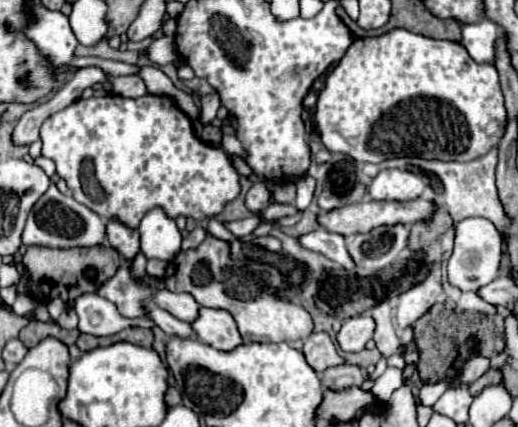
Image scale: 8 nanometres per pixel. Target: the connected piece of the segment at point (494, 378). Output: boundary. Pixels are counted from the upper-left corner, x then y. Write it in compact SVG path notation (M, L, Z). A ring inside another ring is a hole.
M490 368L482 378L478 378L474 384L470 384L470 392L472 392L472 396L476 396L484 386L490 386L490 384L498 384L502 380L502 374L498 372L498 370L494 370L494 368Z

